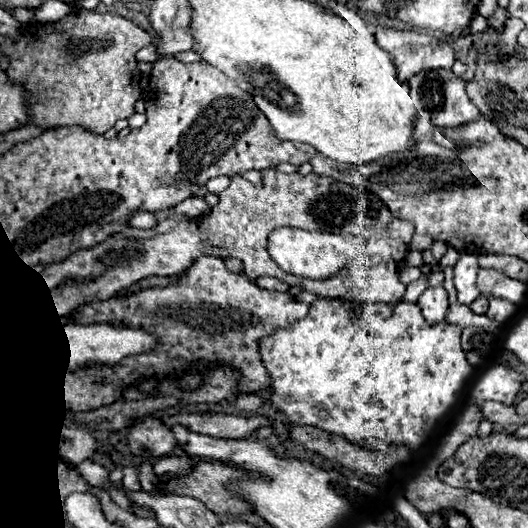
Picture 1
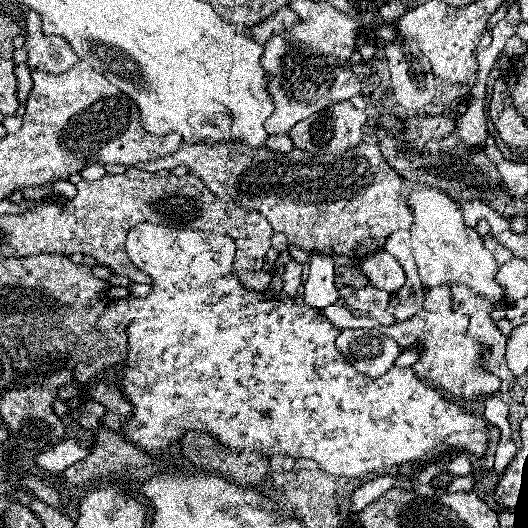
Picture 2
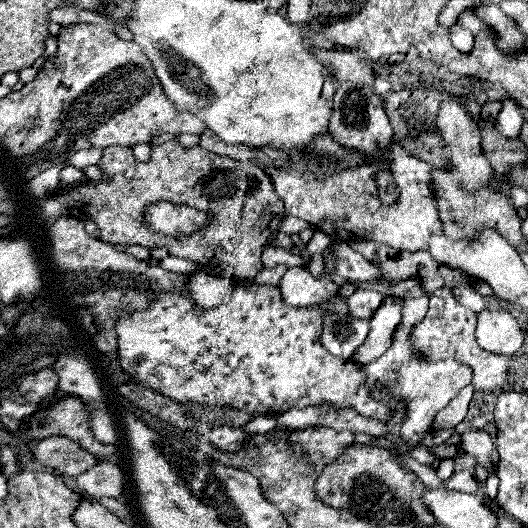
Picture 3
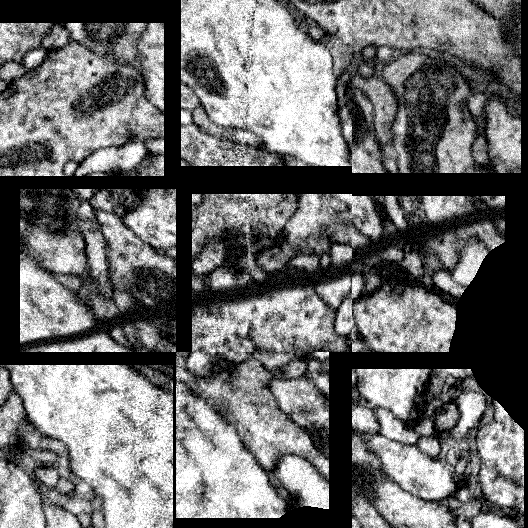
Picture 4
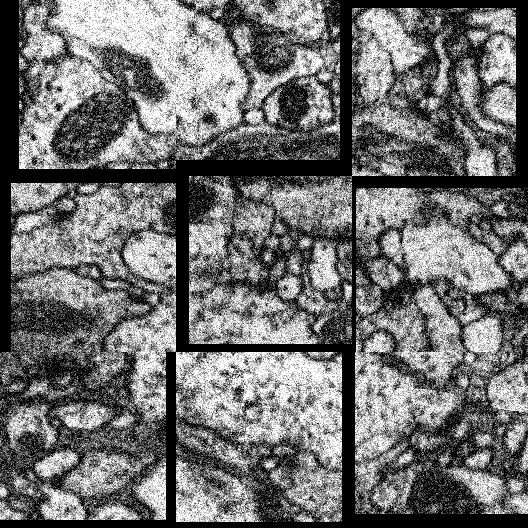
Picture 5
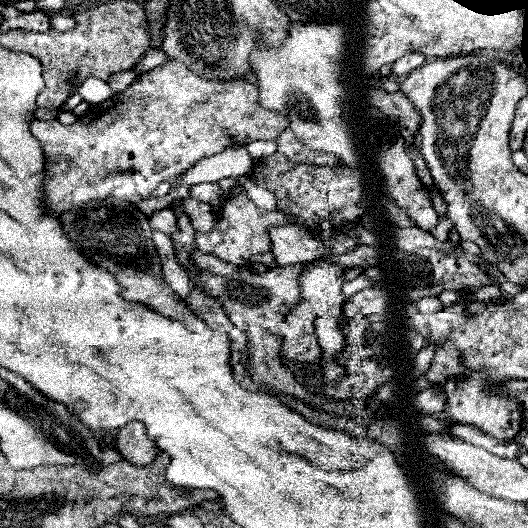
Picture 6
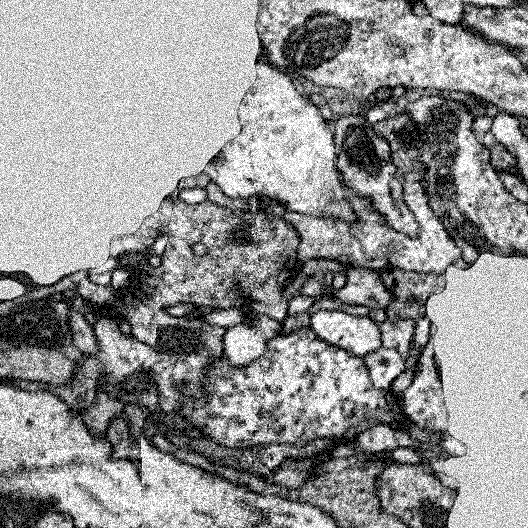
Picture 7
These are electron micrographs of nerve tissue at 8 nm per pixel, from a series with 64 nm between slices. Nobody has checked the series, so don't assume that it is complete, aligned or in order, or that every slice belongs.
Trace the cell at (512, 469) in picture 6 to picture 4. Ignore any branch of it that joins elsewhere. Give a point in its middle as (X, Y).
(415, 472)

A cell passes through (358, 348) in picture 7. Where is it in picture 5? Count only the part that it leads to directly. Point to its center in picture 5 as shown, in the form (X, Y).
(289, 287)

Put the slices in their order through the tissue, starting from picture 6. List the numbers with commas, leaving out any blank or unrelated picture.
6, 4, 7, 3, 1, 5, 2

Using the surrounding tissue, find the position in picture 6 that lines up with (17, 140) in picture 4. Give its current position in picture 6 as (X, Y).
(106, 161)

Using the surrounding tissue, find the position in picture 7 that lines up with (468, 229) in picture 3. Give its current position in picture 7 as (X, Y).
(486, 242)

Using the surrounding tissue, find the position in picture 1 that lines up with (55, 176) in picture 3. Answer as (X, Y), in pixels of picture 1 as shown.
(189, 208)

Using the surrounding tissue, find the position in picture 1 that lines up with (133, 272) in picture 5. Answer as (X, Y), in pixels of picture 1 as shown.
(277, 269)

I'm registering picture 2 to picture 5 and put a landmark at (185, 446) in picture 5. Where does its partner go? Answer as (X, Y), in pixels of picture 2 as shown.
(187, 446)

